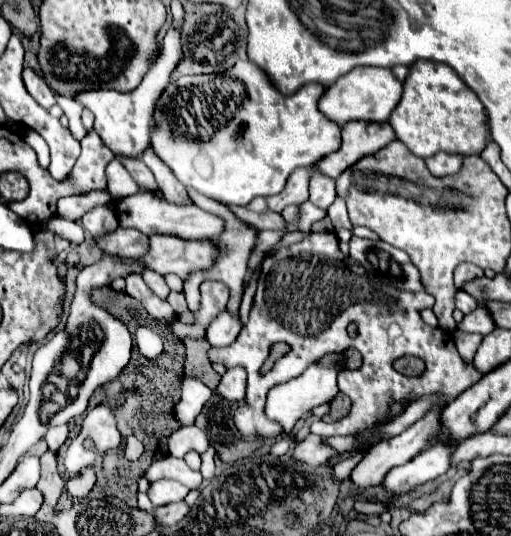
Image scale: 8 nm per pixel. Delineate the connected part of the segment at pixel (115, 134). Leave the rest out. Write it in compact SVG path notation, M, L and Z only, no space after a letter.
M169 26L163 44L161 44L161 56L153 62L149 72L145 74L143 82L131 90L131 92L117 92L117 90L93 90L93 92L81 92L77 100L89 108L95 114L95 130L105 142L105 146L117 156L117 158L143 158L143 152L149 148L149 130L151 130L151 116L153 116L153 104L157 96L163 92L165 84L169 84L171 72L183 58L181 52L181 32L175 26Z

